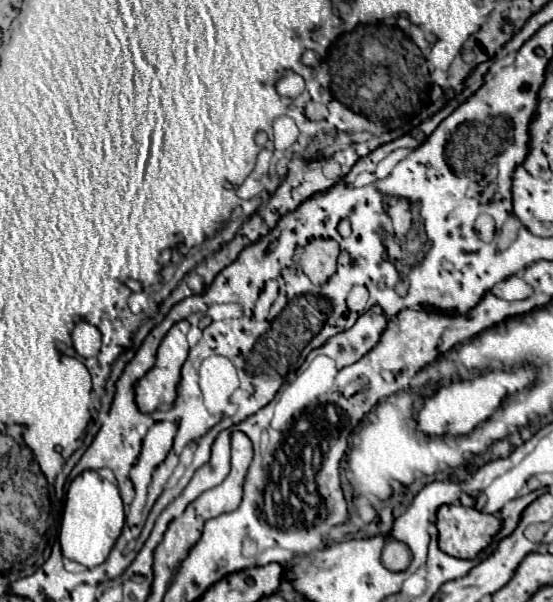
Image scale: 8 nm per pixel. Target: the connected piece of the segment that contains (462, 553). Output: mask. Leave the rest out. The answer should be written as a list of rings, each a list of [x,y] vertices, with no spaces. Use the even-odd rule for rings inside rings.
[[[445,504],[437,510],[437,528],[439,528],[439,548],[455,558],[471,560],[485,548],[489,548],[495,534],[503,528],[503,522],[495,514],[483,514],[475,508],[465,508],[459,504]]]

